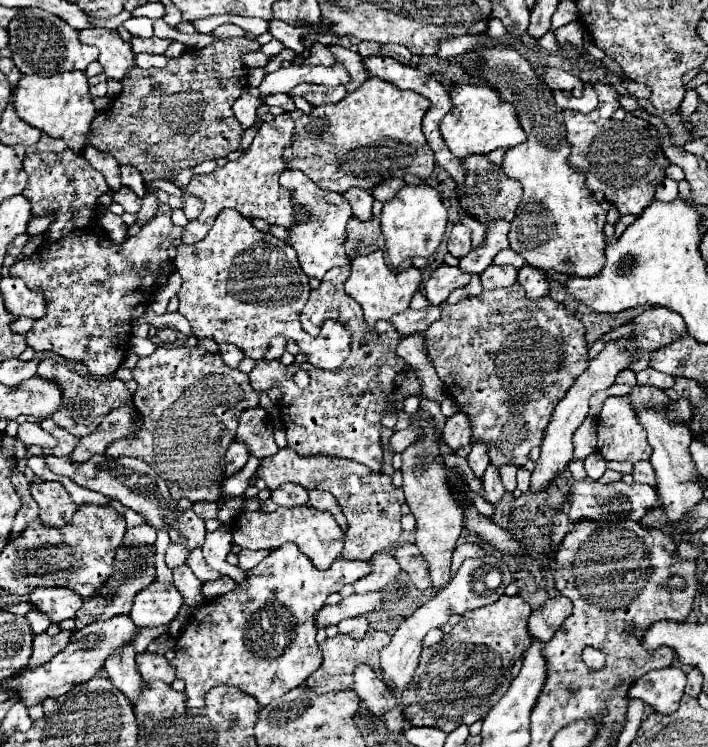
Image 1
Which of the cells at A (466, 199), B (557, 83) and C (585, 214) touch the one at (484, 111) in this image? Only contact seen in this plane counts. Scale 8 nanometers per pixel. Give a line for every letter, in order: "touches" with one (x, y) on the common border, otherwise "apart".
A: touches (476, 153)
B: apart
C: touches (517, 112)

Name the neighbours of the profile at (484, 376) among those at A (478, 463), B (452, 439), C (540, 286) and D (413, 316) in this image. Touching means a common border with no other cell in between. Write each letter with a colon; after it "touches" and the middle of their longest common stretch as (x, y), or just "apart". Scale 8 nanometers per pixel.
A: touches (486, 445)
B: touches (469, 420)
C: touches (526, 296)
D: touches (434, 320)

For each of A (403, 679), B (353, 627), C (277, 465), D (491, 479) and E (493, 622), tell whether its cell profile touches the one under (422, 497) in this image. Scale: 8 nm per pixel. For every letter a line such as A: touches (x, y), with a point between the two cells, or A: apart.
A: touches (447, 583)
B: apart
C: touches (403, 493)
D: apart
E: apart

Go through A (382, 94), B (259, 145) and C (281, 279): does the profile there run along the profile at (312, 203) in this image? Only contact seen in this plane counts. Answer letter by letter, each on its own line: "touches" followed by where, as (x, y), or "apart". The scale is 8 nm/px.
A: touches (314, 180)
B: touches (289, 197)
C: touches (297, 258)

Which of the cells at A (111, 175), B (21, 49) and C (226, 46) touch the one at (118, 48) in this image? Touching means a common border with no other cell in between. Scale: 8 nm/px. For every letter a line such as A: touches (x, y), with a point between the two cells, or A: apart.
A: apart
B: touches (88, 45)
C: touches (128, 72)

